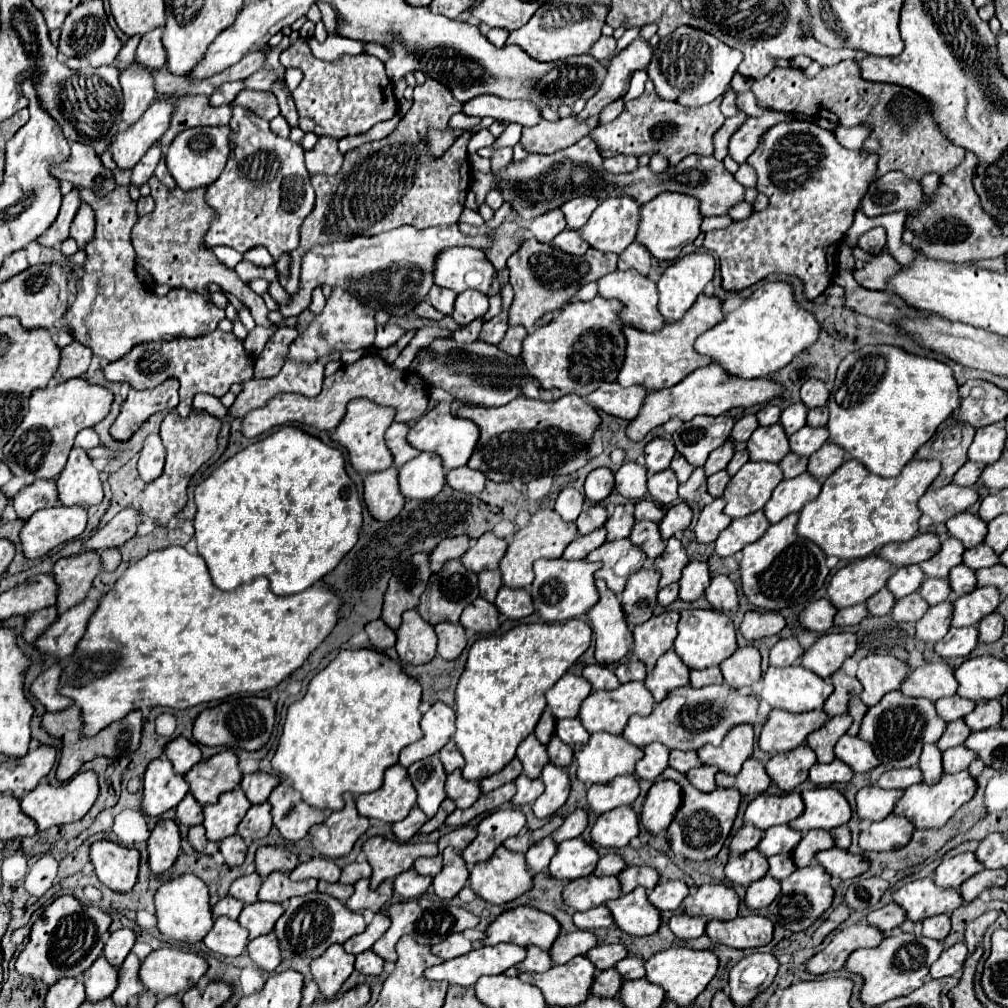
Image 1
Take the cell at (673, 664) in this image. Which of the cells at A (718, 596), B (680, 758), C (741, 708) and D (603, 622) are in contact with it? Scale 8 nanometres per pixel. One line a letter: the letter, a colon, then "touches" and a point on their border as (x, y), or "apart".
A: apart
B: apart
C: touches (672, 690)
D: apart

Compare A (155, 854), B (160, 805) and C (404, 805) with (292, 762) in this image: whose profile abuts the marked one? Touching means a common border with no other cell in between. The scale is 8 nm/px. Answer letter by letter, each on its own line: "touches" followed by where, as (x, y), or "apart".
A: apart
B: apart
C: touches (382, 783)

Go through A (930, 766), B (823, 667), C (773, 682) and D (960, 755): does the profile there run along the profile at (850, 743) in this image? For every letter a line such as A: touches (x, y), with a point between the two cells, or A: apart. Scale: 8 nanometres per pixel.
A: apart
B: apart
C: apart
D: apart

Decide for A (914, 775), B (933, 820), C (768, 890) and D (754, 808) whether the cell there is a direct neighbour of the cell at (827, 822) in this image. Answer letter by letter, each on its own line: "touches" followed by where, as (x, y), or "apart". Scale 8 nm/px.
A: apart
B: apart
C: apart
D: touches (802, 811)

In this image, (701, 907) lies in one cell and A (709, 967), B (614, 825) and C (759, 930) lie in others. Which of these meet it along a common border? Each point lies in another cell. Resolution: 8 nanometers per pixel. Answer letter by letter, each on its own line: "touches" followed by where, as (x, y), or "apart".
A: apart
B: apart
C: touches (722, 919)

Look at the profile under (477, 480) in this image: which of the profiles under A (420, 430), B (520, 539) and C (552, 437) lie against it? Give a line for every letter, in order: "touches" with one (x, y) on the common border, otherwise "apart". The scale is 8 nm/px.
A: touches (456, 467)
B: apart
C: touches (477, 470)

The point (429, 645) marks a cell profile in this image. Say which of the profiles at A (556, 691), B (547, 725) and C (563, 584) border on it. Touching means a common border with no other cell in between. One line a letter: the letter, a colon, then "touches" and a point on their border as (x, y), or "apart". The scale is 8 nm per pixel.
A: apart
B: apart
C: apart

